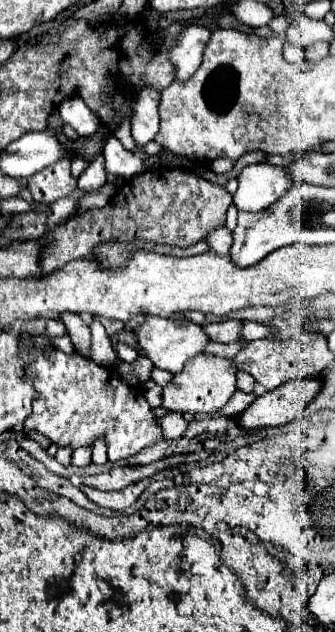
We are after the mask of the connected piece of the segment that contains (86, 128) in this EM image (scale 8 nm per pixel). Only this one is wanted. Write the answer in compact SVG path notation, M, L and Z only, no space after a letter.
M81 97L63 101L59 105L59 115L79 133L79 137L91 137L97 131L97 117L95 113L91 113L91 109L85 105Z

